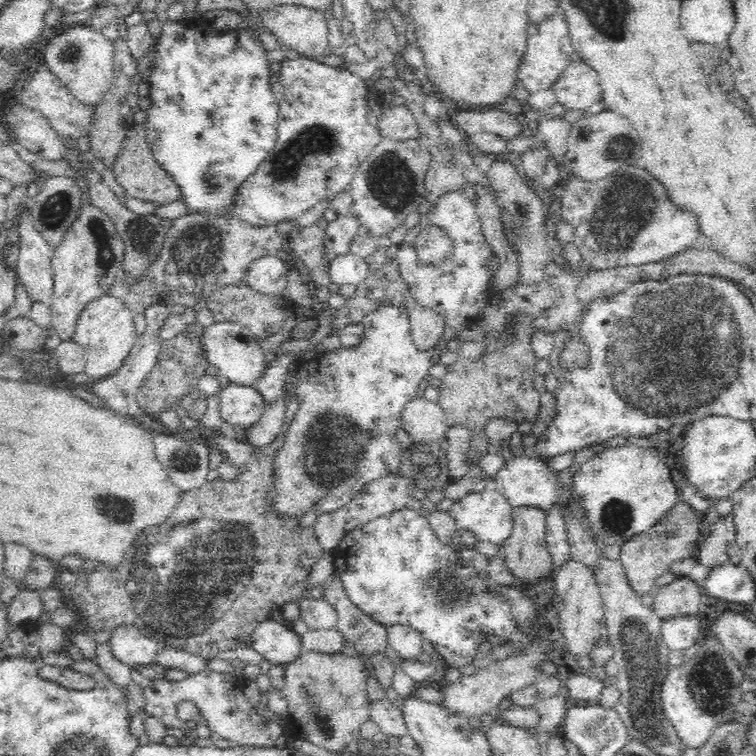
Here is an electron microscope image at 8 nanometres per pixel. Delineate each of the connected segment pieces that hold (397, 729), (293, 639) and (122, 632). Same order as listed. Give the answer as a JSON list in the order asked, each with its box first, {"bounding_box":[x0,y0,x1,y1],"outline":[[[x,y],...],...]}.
[{"bounding_box":[371,698,411,738],"outline":[[[386,698],[377,701],[371,706],[371,720],[376,722],[384,735],[392,738],[403,738],[411,734],[408,721],[400,702],[390,702]]]},{"bounding_box":[252,618,303,666],"outline":[[[271,618],[256,625],[252,640],[256,652],[273,665],[284,666],[295,662],[303,653],[300,633]]]},{"bounding_box":[108,626,159,670],"outline":[[[118,626],[108,641],[114,658],[120,663],[138,670],[142,666],[156,665],[159,644],[144,636],[136,626]]]}]

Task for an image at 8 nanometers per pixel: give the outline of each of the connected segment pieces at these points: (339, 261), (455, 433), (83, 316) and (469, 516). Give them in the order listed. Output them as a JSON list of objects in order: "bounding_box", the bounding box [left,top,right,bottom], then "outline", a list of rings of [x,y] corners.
[{"bounding_box":[331,253,370,286],"outline":[[[352,253],[340,254],[331,260],[331,281],[336,285],[360,286],[370,274],[370,266],[365,258]]]},{"bounding_box":[446,428,472,482],"outline":[[[452,428],[446,434],[448,438],[447,458],[451,479],[456,482],[462,480],[469,471],[468,460],[470,460],[470,440],[472,436],[468,432],[462,432]]]},{"bounding_box":[71,293,140,381],"outline":[[[108,293],[97,296],[80,311],[76,331],[71,341],[78,343],[85,352],[87,376],[95,381],[115,373],[126,362],[133,347],[140,340],[131,311],[122,300]]]},{"bounding_box":[446,486,514,550],"outline":[[[491,486],[482,491],[468,494],[462,500],[446,506],[446,509],[456,521],[457,527],[470,532],[477,541],[493,544],[501,550],[503,544],[512,536],[514,530],[513,506],[503,494]]]}]

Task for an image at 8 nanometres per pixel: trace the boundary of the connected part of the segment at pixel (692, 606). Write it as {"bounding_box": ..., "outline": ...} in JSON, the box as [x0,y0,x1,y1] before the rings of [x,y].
{"bounding_box":[652,576,702,618],"outline":[[[675,576],[666,586],[654,591],[652,608],[663,618],[676,615],[696,615],[702,586],[689,576]]]}

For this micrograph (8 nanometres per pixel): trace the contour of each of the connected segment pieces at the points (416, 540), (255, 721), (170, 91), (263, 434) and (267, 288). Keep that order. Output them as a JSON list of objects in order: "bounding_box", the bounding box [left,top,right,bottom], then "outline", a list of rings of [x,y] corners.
[{"bounding_box":[332,507,488,668],"outline":[[[402,507],[401,509],[384,513],[364,524],[358,525],[341,540],[341,543],[332,550],[335,558],[335,572],[344,579],[344,588],[350,599],[360,605],[362,610],[370,613],[376,621],[386,626],[388,623],[406,623],[418,629],[423,639],[433,642],[436,650],[443,656],[447,666],[458,668],[464,665],[464,656],[470,648],[450,648],[450,644],[440,642],[442,632],[442,614],[446,608],[468,610],[470,608],[470,580],[488,578],[486,573],[478,573],[473,567],[463,566],[459,562],[459,553],[456,546],[446,545],[438,540],[428,518],[415,509]]]},{"bounding_box":[143,670,283,746],"outline":[[[208,670],[201,674],[189,675],[184,680],[168,681],[160,676],[157,682],[144,688],[143,698],[146,703],[144,712],[150,717],[159,720],[169,728],[183,729],[194,732],[198,728],[196,720],[181,720],[178,717],[178,705],[181,702],[193,702],[200,710],[198,714],[203,717],[204,723],[211,731],[217,733],[217,738],[226,738],[233,745],[240,746],[276,746],[278,738],[283,735],[282,726],[275,721],[258,715],[248,702],[242,688],[236,688],[233,681],[236,678],[229,674],[220,674],[214,670]]]},{"bounding_box":[145,21,279,213],"outline":[[[167,21],[162,27],[162,40],[166,40],[166,44],[172,46],[176,44],[200,44],[196,50],[164,50],[158,47],[156,51],[154,72],[150,78],[150,95],[152,95],[152,108],[147,113],[147,123],[145,126],[148,129],[148,140],[151,143],[152,151],[155,152],[155,157],[158,163],[164,167],[171,175],[173,180],[183,189],[183,197],[186,204],[190,207],[190,212],[206,212],[206,210],[221,210],[224,213],[228,205],[232,204],[232,198],[236,194],[240,185],[248,179],[253,172],[268,158],[268,154],[273,149],[277,137],[277,114],[279,113],[279,99],[272,93],[269,86],[270,70],[268,62],[264,60],[265,49],[260,45],[258,37],[252,35],[246,29],[218,31],[211,27],[209,23],[204,21],[196,26],[196,28],[186,28],[181,23],[172,24]]]},{"bounding_box":[246,395,286,447],"outline":[[[284,395],[280,396],[276,402],[265,403],[260,420],[246,429],[248,441],[252,446],[264,447],[271,442],[280,432],[286,422],[286,404],[284,404]]]},{"bounding_box":[243,255,288,295],"outline":[[[274,255],[262,256],[252,262],[243,285],[248,286],[254,294],[280,295],[285,293],[288,284],[288,269],[286,264]]]}]

